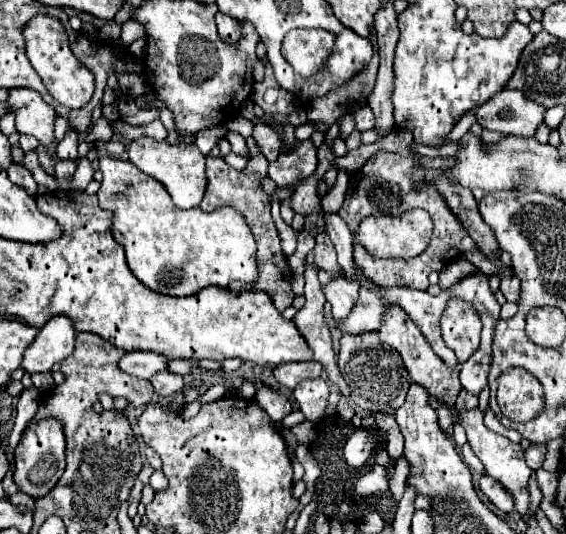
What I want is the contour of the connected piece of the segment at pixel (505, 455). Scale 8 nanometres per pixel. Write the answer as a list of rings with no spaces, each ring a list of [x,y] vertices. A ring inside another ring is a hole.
[[[466,411],[464,415],[460,415],[460,423],[464,425],[466,429],[466,435],[468,435],[468,443],[472,445],[476,457],[484,463],[486,467],[486,475],[494,477],[496,481],[500,481],[510,493],[512,497],[516,499],[516,511],[524,517],[528,517],[528,491],[526,491],[526,483],[528,483],[528,477],[532,475],[532,469],[526,465],[524,461],[524,451],[520,445],[512,443],[508,437],[504,435],[498,435],[490,429],[484,427],[482,423],[482,413],[480,411]]]

